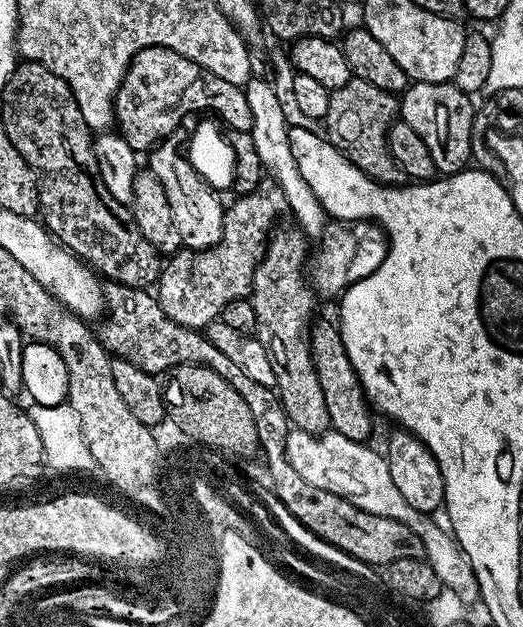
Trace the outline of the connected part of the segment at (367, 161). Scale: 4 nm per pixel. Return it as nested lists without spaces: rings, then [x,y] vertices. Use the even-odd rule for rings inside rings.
[[[351,77],[344,86],[330,93],[328,113],[324,120],[324,126],[326,126],[327,131],[325,131],[325,134],[328,136],[328,142],[337,151],[344,152],[365,175],[370,175],[374,180],[383,185],[402,185],[407,182],[406,174],[404,169],[400,169],[400,165],[394,160],[386,140],[386,134],[388,134],[390,127],[399,118],[399,115],[400,99],[397,94],[385,91],[384,89],[376,89],[376,85],[368,85],[368,81]]]

